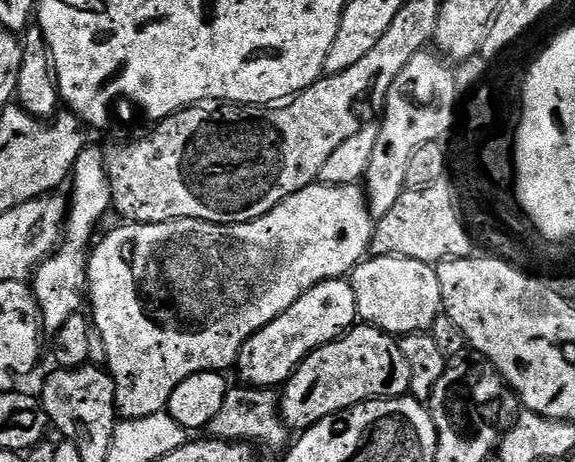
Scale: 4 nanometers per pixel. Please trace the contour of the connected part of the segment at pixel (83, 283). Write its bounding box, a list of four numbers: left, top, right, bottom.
[31,144,113,332]

